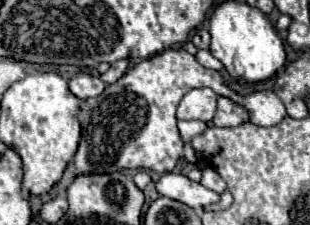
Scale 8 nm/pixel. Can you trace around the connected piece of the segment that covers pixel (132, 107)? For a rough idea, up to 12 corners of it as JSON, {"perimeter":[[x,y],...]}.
{"perimeter":[[170,48],[132,66],[78,114],[76,174],[172,172],[178,104],[214,88],[274,126],[272,90],[242,96]]}

